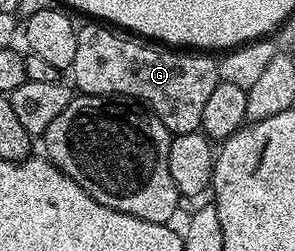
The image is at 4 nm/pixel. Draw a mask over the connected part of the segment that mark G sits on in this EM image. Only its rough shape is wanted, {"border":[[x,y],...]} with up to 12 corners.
{"border":[[81,25],[80,94],[143,104],[197,133],[221,82],[208,52]]}

